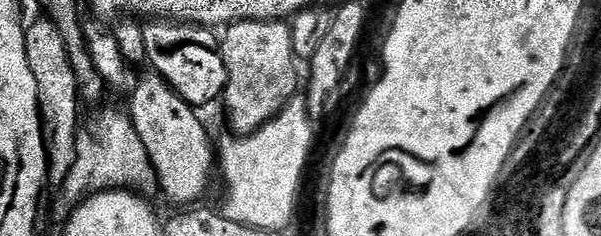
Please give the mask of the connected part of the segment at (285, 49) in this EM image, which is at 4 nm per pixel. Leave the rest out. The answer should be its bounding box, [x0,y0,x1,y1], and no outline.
[220,21,299,136]

